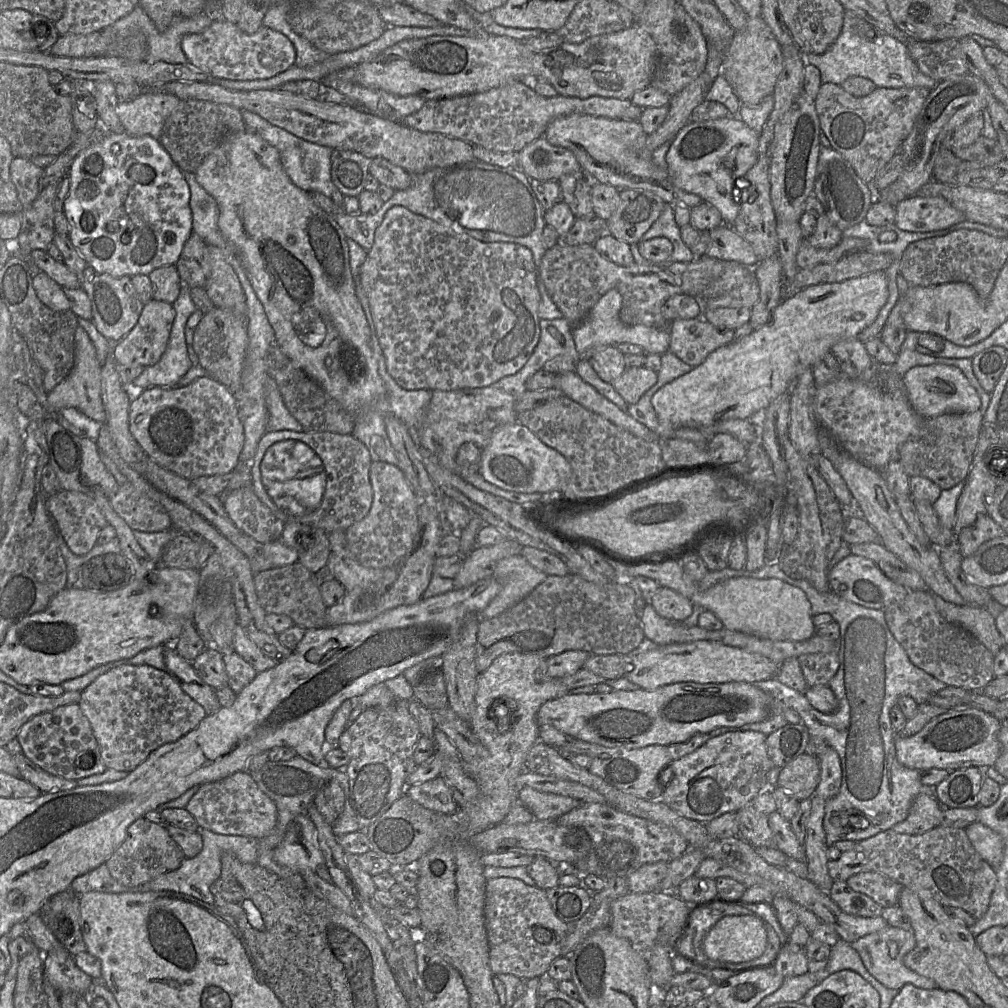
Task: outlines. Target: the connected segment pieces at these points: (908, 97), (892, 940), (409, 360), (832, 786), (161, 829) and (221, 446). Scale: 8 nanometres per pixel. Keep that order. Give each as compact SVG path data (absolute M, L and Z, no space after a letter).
M822 83L814 99L821 133L865 183L899 150L910 133L929 89L924 87L880 88L863 97L847 93L840 85Z
M888 925L887 927L870 933L850 943L859 953L868 972L881 984L890 989L900 990L905 984L912 984L923 989L935 989L937 984L925 976L922 976L905 966L903 959L916 945L912 929Z
M396 205L390 208L374 234L374 243L360 269L361 284L368 298L377 337L387 368L404 389L458 390L489 386L504 376L518 372L529 360L540 338L540 293L536 284L532 252L525 246L510 242L482 242L465 232L443 225L425 216Z
M828 745L818 759L820 761L820 780L815 789L815 795L827 801L839 791L842 780L841 761L836 750Z
M140 817L128 827L125 840L105 864L111 876L121 884L139 886L178 869L185 858L184 852L170 836L165 825Z
M208 376L179 388L150 387L133 393L129 425L150 459L189 480L232 472L244 447L236 396Z

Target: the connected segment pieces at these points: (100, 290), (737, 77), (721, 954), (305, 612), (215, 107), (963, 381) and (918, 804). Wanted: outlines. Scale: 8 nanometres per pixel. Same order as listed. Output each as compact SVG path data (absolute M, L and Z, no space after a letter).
M87 266L83 271L81 287L92 304L92 321L97 330L112 343L122 340L136 325L144 307L144 303L138 297L130 276L113 277L107 273L101 273Z
M761 16L749 17L746 25L735 35L728 46L721 63L720 75L729 83L742 105L756 105L772 94L777 78L782 70L783 55L778 41Z
M755 915L726 916L705 936L702 950L713 961L748 962L764 953L767 935L764 922Z
M300 562L264 570L254 574L254 584L258 601L265 612L289 616L295 625L305 629L326 626L326 610L320 583L315 573Z
M185 100L167 119L160 142L183 172L195 173L204 158L232 133L246 130L242 111L226 104Z
M953 365L915 366L903 375L908 399L913 409L925 418L942 414L970 413L980 409L981 398L962 370Z
M921 793L913 800L906 819L892 829L900 834L923 834L940 825L943 809L934 794Z

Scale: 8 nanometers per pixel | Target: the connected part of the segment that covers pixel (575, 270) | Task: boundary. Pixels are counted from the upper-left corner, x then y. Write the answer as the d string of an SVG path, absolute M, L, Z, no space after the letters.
M559 242L552 248L546 249L541 259L540 277L549 296L572 327L579 325L586 318L592 307L607 291L615 289L622 296L622 306L619 315L623 323L630 326L645 325L668 330L670 321L666 320L661 312L662 306L667 299L674 295L683 294L697 298L700 301L705 301L709 298L725 294L740 286L751 275L751 268L743 265L736 266L736 268L731 269L735 271L725 271L717 279L707 282L706 274L699 272L672 274L666 271L666 267L662 268L654 264L643 265L636 262L630 266L620 266L602 256L592 244L570 246Z

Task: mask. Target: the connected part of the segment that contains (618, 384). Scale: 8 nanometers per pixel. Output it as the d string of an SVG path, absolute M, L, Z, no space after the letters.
M627 367L613 383L615 390L629 404L637 403L640 398L656 384L658 372L642 367Z

